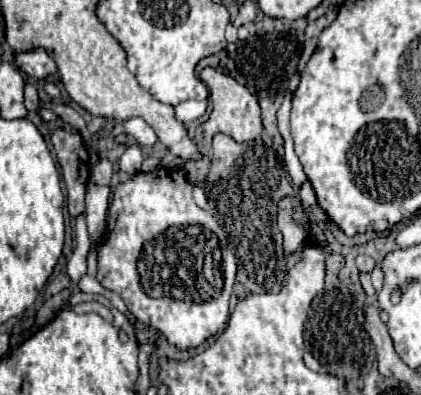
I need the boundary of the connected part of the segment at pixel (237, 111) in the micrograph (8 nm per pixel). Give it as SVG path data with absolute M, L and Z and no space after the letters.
M206 67L202 69L200 73L200 79L208 85L208 91L210 91L210 99L212 99L212 113L208 117L208 121L204 121L198 129L196 129L196 137L194 137L194 143L198 145L198 151L200 151L200 159L190 159L186 165L184 165L184 173L188 177L188 181L192 181L201 187L206 185L206 173L210 166L210 143L212 143L212 135L214 133L226 133L230 135L234 141L238 143L244 143L244 141L252 141L256 139L260 133L262 133L262 117L260 117L260 105L258 105L258 99L240 83L236 83L230 75L224 75L224 73L218 73L217 69L212 67Z

